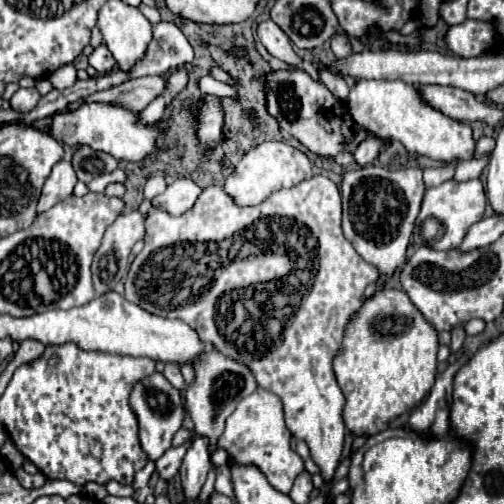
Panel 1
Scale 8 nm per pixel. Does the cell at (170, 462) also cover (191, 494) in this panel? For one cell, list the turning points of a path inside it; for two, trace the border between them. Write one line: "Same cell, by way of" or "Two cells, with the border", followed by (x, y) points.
Two cells, with the border (179, 474), (180, 466), (182, 465), (182, 460), (184, 459), (184, 456), (186, 455), (188, 448), (192, 445), (192, 442), (196, 439), (197, 435)

